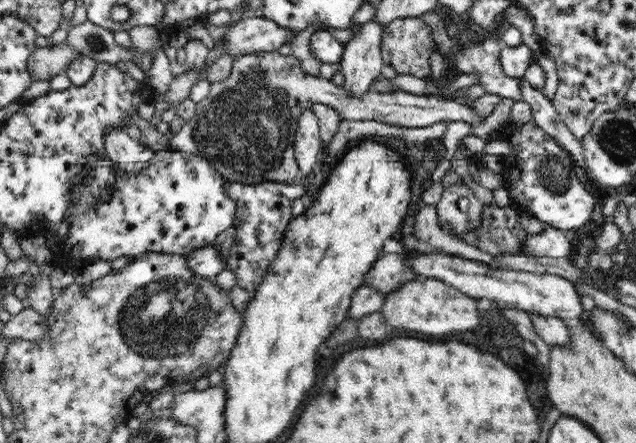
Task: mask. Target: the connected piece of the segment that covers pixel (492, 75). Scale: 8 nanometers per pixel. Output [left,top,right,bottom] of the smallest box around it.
[454,23,524,103]

